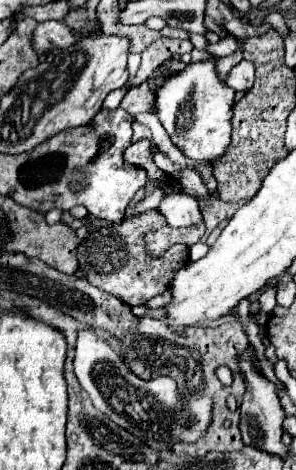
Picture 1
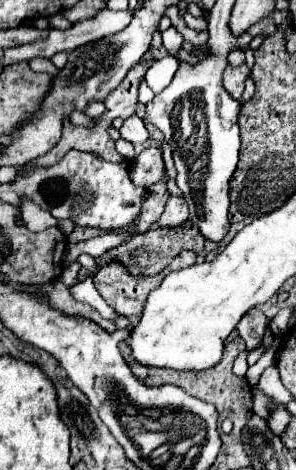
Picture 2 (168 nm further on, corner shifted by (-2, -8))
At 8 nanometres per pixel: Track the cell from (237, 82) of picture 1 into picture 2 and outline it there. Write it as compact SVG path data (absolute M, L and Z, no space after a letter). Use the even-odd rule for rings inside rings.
M245 64L241 66L229 66L223 72L223 88L227 90L227 94L235 100L241 100L243 88L245 88L245 78L249 76L249 68Z

